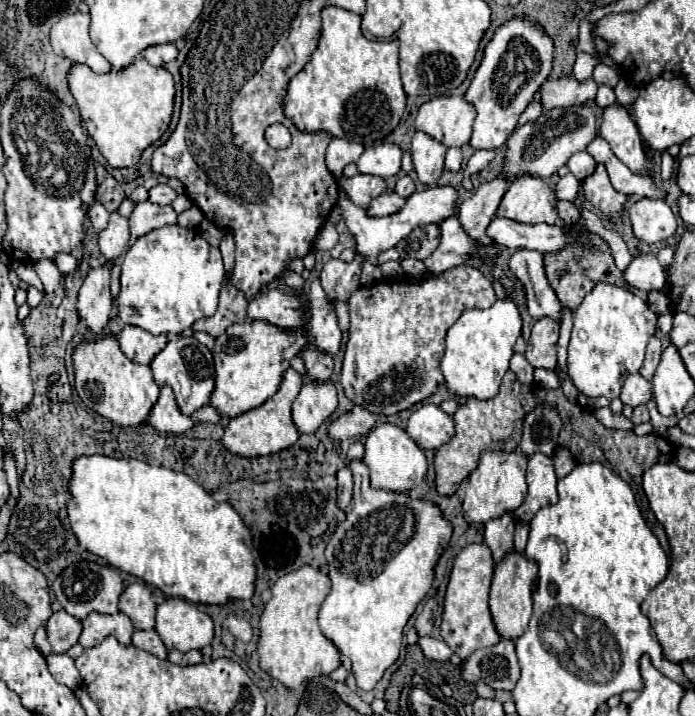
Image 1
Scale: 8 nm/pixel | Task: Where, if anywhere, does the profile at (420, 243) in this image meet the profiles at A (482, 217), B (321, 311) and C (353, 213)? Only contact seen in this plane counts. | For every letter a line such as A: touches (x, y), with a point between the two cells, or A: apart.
A: apart
B: apart
C: touches (413, 230)

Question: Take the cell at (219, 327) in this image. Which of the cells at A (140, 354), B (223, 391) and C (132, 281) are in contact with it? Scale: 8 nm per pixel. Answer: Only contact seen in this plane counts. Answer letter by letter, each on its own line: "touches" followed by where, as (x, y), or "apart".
A: apart
B: touches (229, 326)
C: touches (217, 304)

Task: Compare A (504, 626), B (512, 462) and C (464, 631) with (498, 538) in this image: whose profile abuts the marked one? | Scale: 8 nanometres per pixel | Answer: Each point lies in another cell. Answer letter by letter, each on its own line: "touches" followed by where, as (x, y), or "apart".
A: touches (504, 557)
B: touches (498, 517)
C: touches (490, 552)

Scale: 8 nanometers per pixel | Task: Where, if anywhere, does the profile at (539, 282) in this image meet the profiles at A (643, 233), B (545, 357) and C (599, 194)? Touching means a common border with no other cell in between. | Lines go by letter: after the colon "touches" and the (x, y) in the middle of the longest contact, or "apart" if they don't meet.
A: apart
B: touches (548, 316)
C: apart

